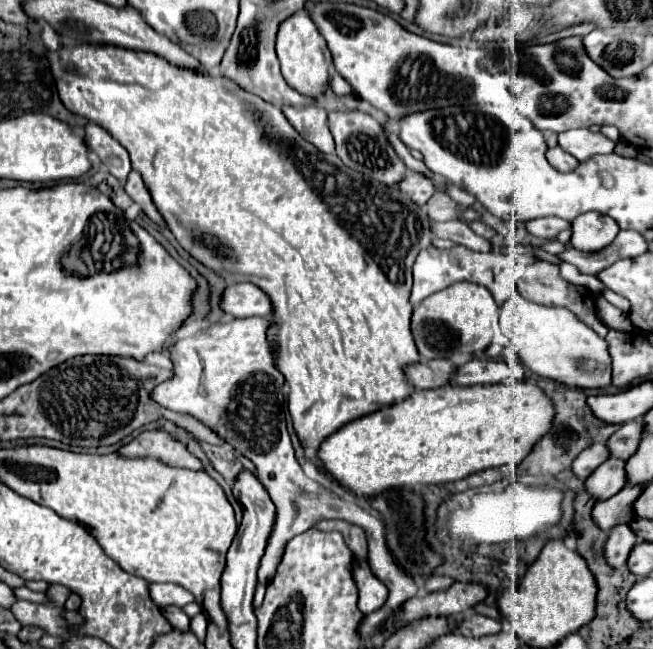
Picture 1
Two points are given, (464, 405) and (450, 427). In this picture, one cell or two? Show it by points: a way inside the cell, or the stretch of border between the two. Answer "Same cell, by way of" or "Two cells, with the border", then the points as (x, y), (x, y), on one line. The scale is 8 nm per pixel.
Same cell, by way of (453, 426)

